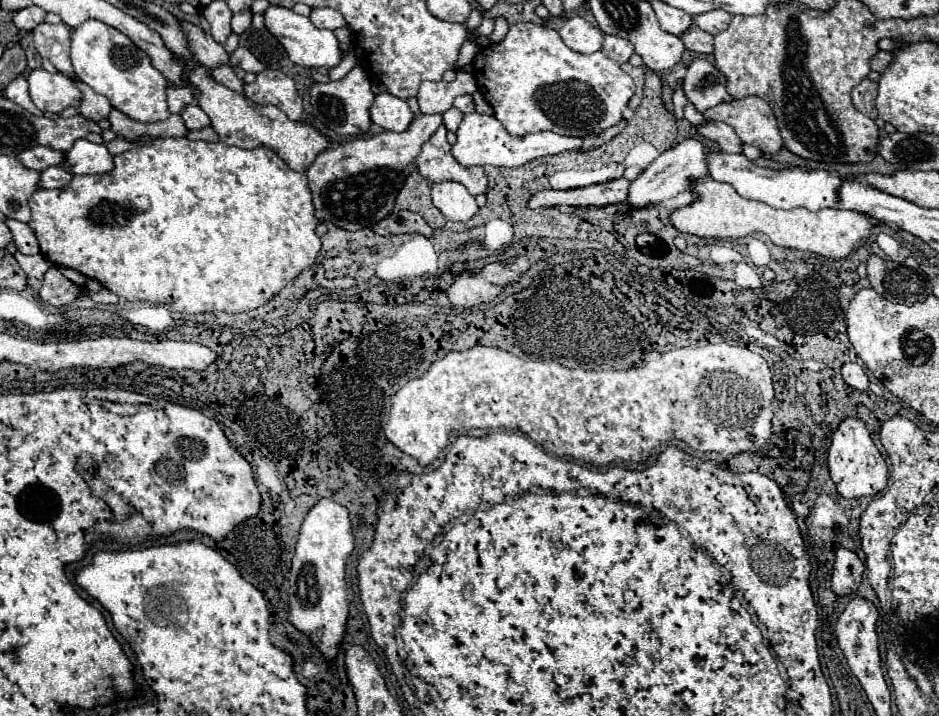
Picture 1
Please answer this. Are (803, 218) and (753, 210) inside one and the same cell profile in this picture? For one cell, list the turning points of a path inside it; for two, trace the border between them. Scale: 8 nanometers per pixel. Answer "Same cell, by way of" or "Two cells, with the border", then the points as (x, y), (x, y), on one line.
Same cell, by way of (779, 222)

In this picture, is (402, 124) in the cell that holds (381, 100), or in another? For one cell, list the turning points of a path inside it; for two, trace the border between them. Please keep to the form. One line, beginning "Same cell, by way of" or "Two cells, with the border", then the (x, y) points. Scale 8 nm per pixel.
Same cell, by way of (401, 104)

